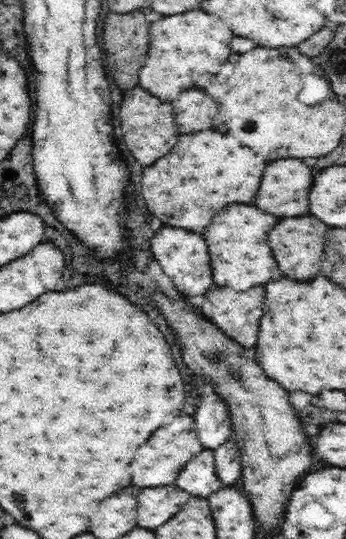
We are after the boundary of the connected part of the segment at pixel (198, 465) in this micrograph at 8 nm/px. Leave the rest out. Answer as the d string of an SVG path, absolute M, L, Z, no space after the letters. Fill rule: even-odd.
M203 449L192 461L184 464L184 469L176 479L176 485L188 491L191 496L208 497L218 491L221 481L215 472L214 450Z

